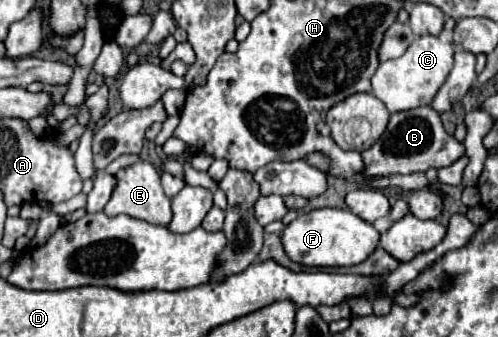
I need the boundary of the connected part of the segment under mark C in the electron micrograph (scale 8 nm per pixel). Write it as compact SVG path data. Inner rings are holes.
M423 35L423 37L415 39L401 57L389 59L377 67L375 75L371 77L373 95L377 99L381 99L391 113L429 105L429 99L433 99L437 95L437 91L445 83L451 67L453 67L453 45L441 43L439 37L435 37L435 35Z

